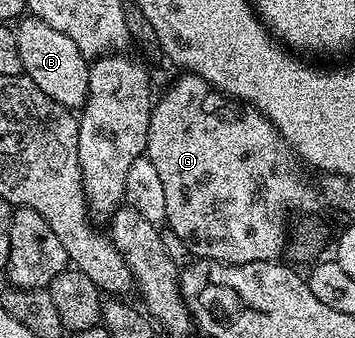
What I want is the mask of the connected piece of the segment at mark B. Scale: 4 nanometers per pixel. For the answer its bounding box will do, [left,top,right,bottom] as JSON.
[17,18,90,110]

